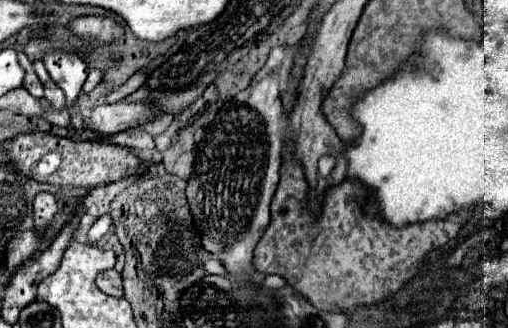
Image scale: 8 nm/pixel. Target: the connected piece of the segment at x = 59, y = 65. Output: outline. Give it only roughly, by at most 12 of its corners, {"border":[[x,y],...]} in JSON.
{"border":[[53,47],[43,63],[63,89],[65,105],[39,99],[41,111],[69,111],[87,79],[87,63],[69,47]]}

